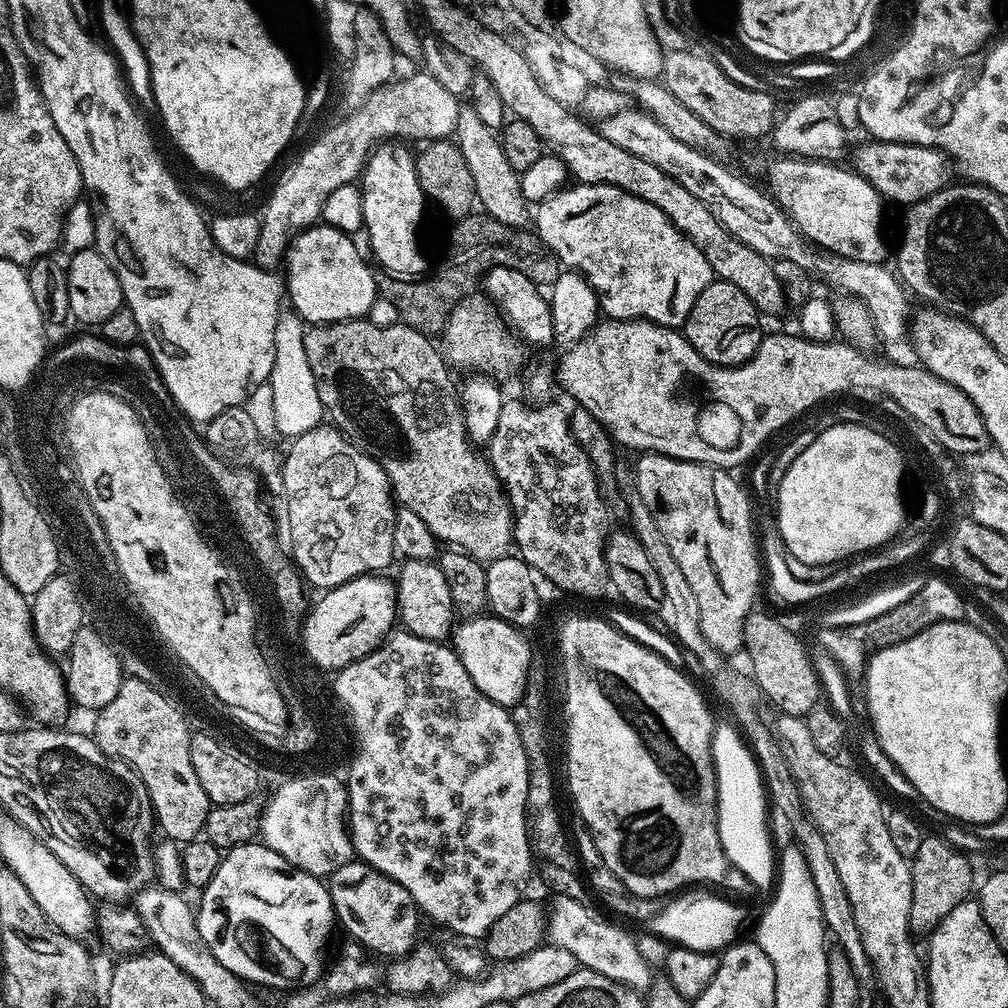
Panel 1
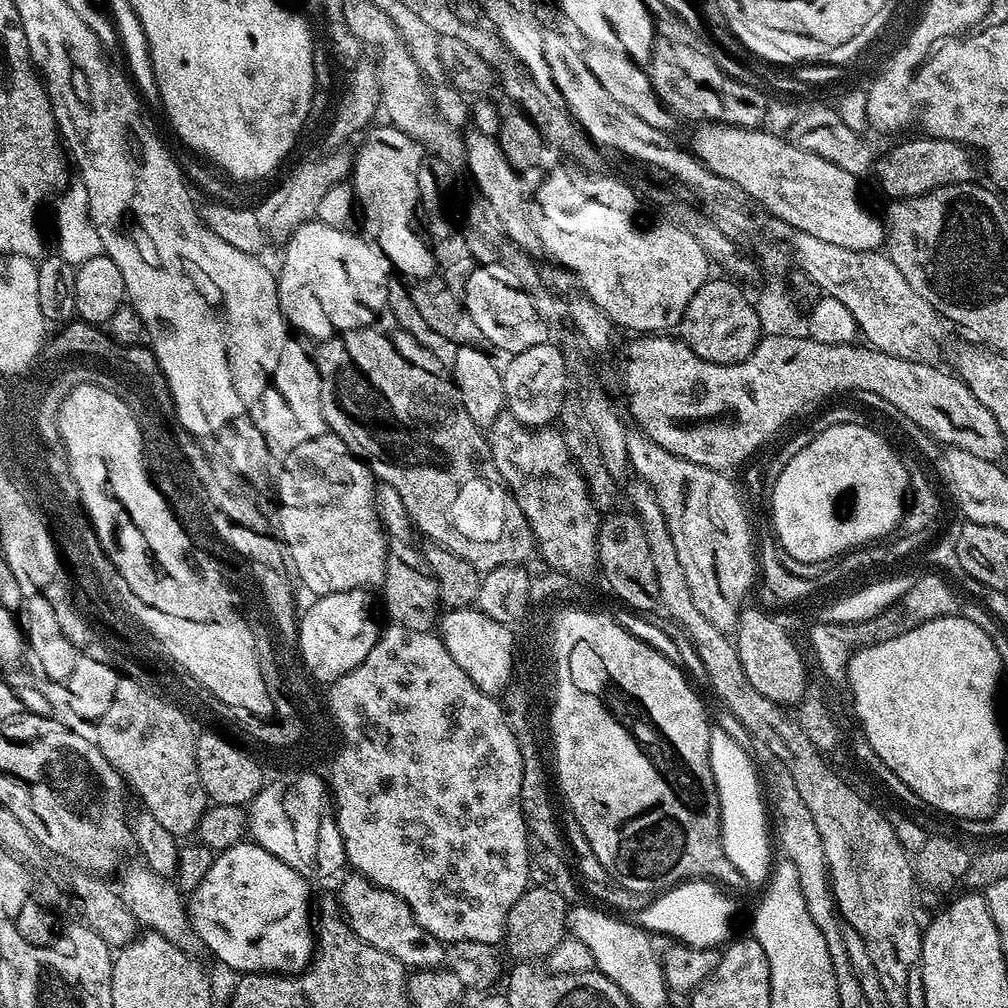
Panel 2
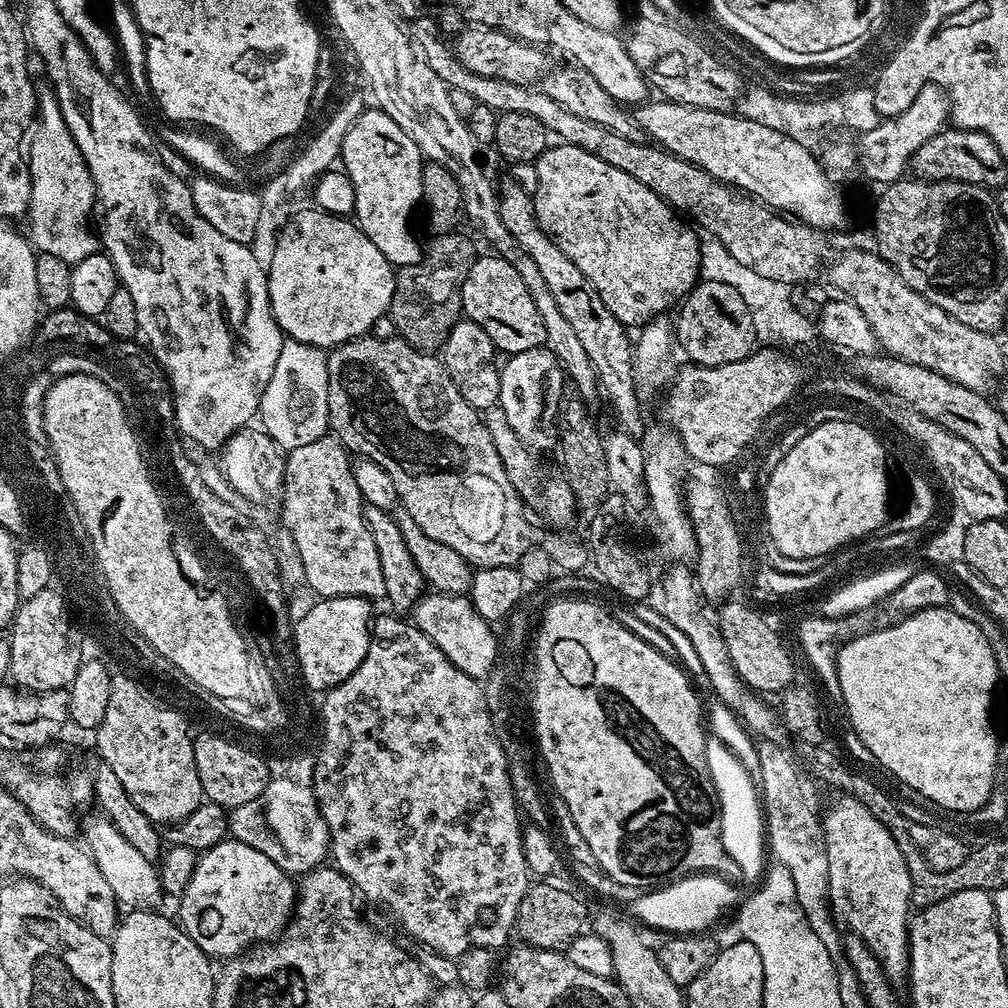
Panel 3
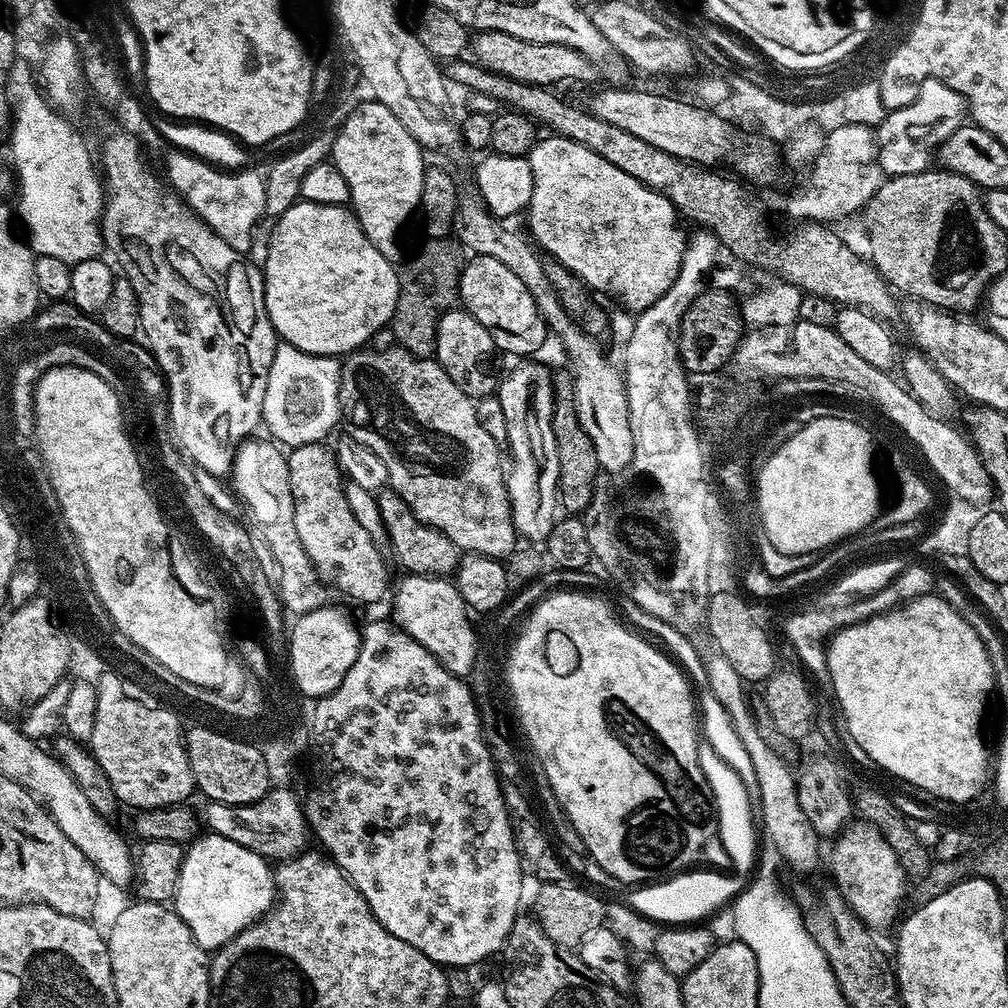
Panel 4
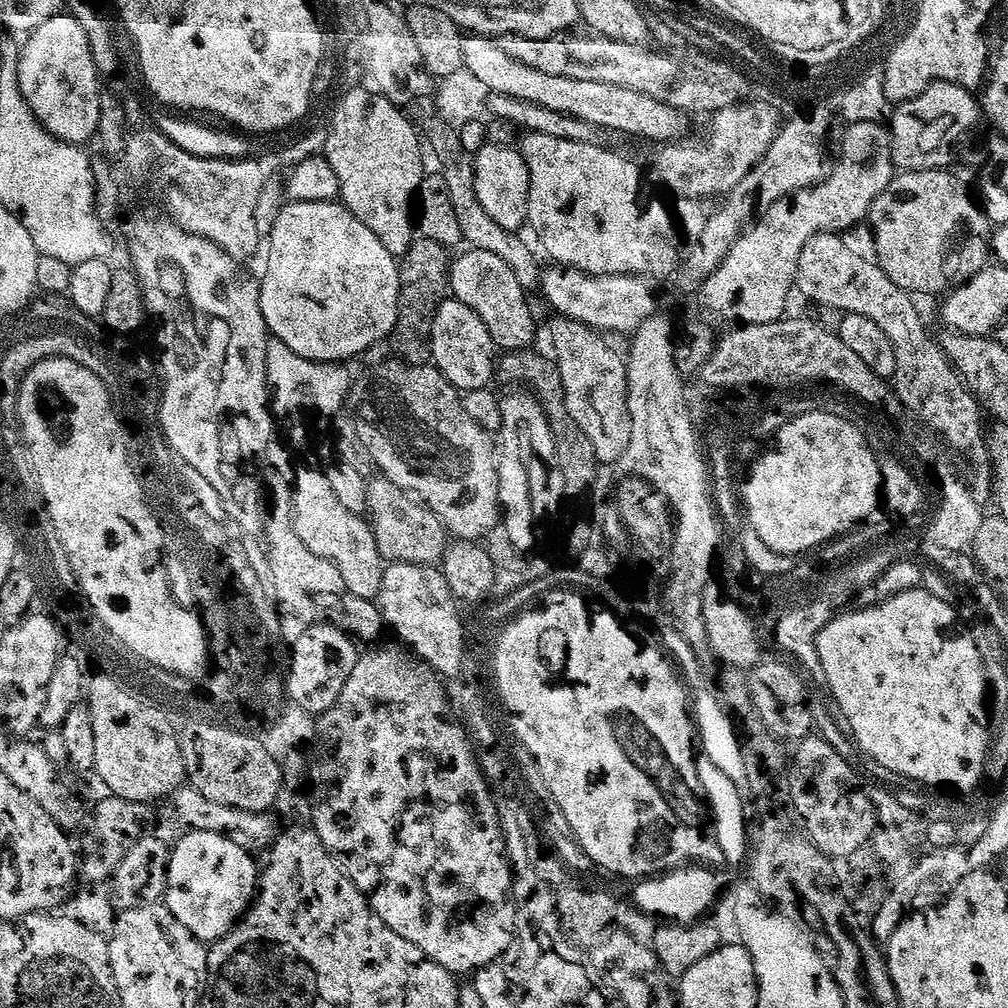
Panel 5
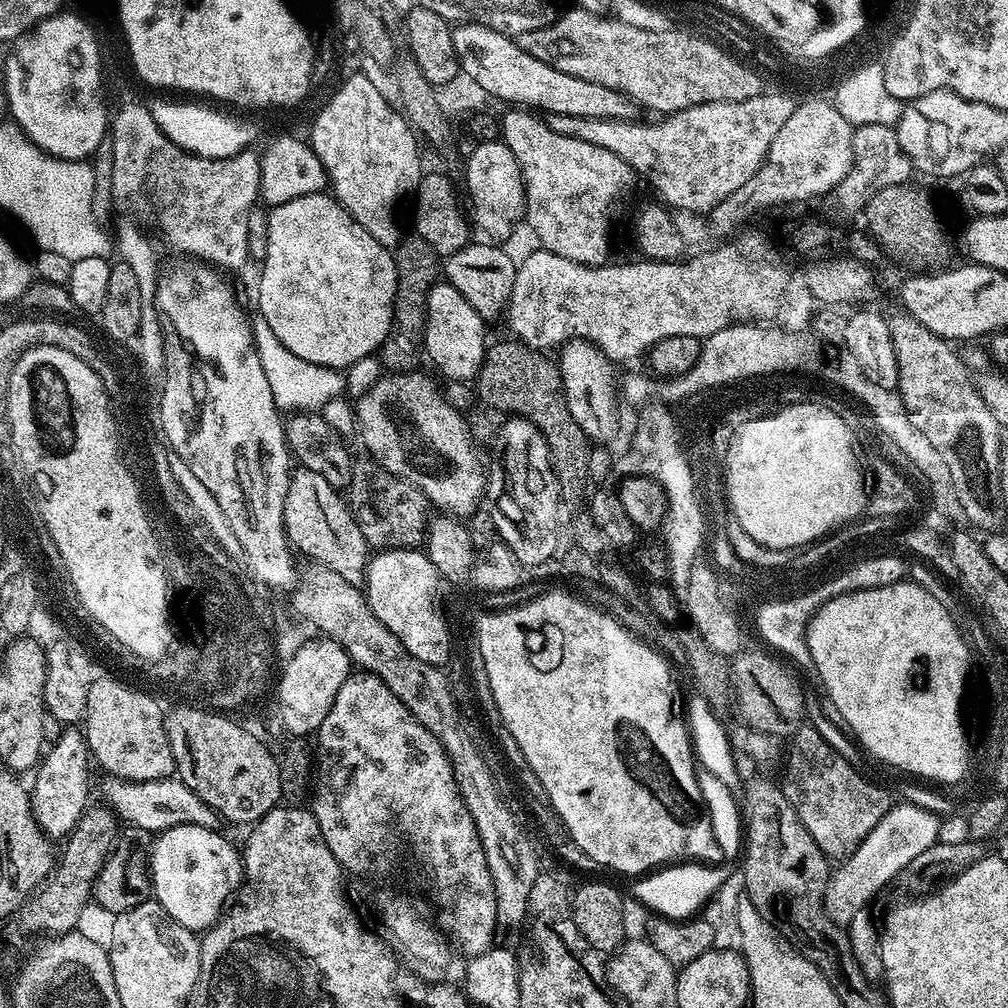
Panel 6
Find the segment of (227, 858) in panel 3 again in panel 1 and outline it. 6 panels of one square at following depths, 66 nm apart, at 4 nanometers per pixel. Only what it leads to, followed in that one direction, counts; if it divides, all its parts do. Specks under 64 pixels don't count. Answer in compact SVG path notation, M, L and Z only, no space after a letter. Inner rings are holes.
M249 842L247 844L235 845L223 853L214 878L210 878L210 882L199 893L199 896L200 908L198 904L198 907L195 909L198 934L202 934L202 942L206 942L206 946L210 946L214 958L218 958L218 962L222 962L222 966L226 966L226 970L230 970L235 976L240 977L241 980L252 986L261 984L264 988L299 990L315 985L325 975L324 951L328 948L328 939L332 936L332 927L336 928L338 921L335 910L332 908L329 885L321 877L311 876L302 870L298 870L293 864L286 862L286 858L282 858L282 854L270 850L263 842Z

